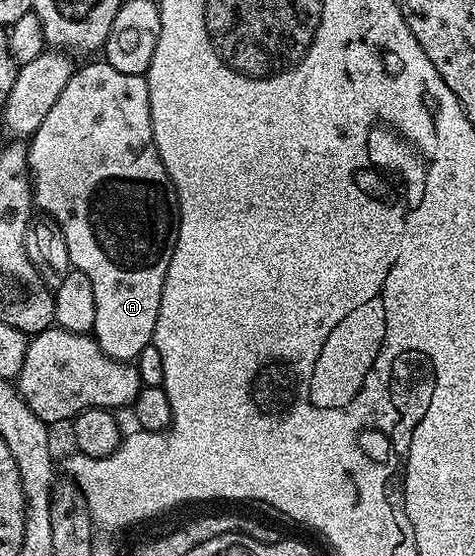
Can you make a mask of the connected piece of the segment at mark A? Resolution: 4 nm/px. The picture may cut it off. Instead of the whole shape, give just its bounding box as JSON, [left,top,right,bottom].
[28,59,181,362]

